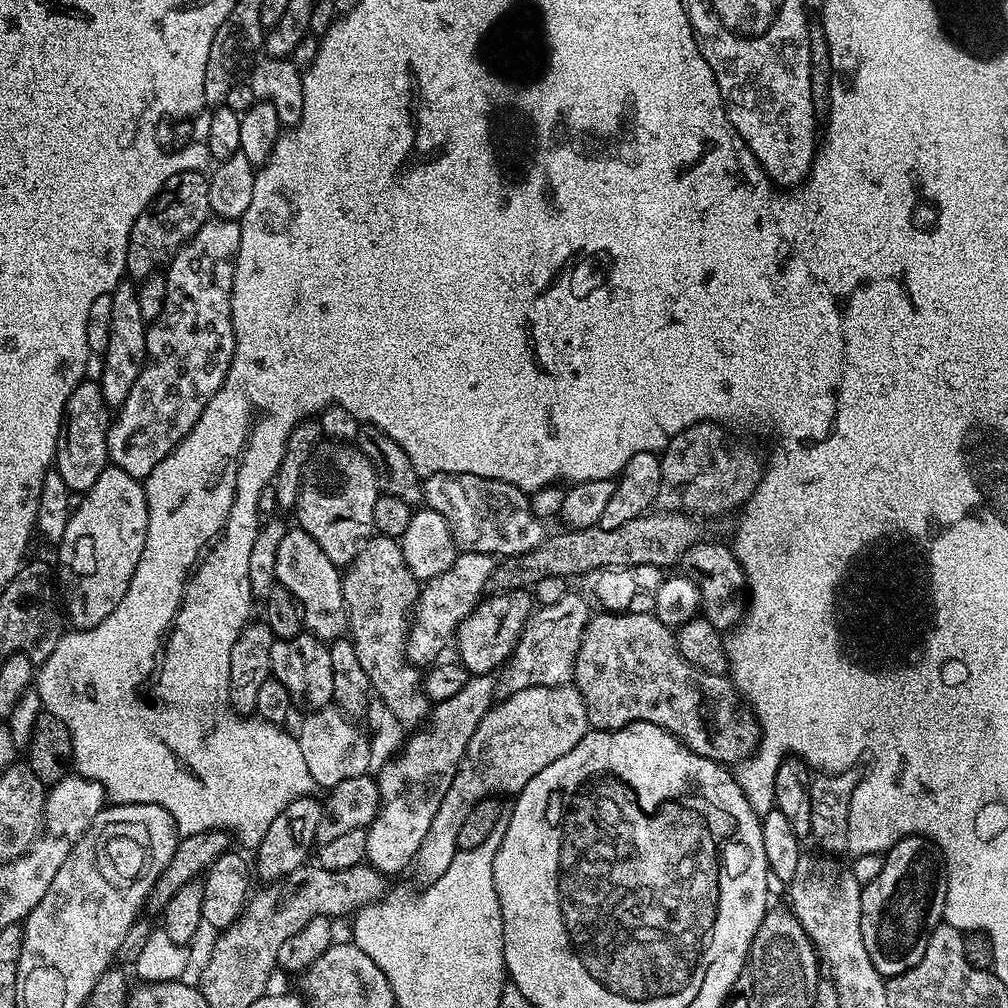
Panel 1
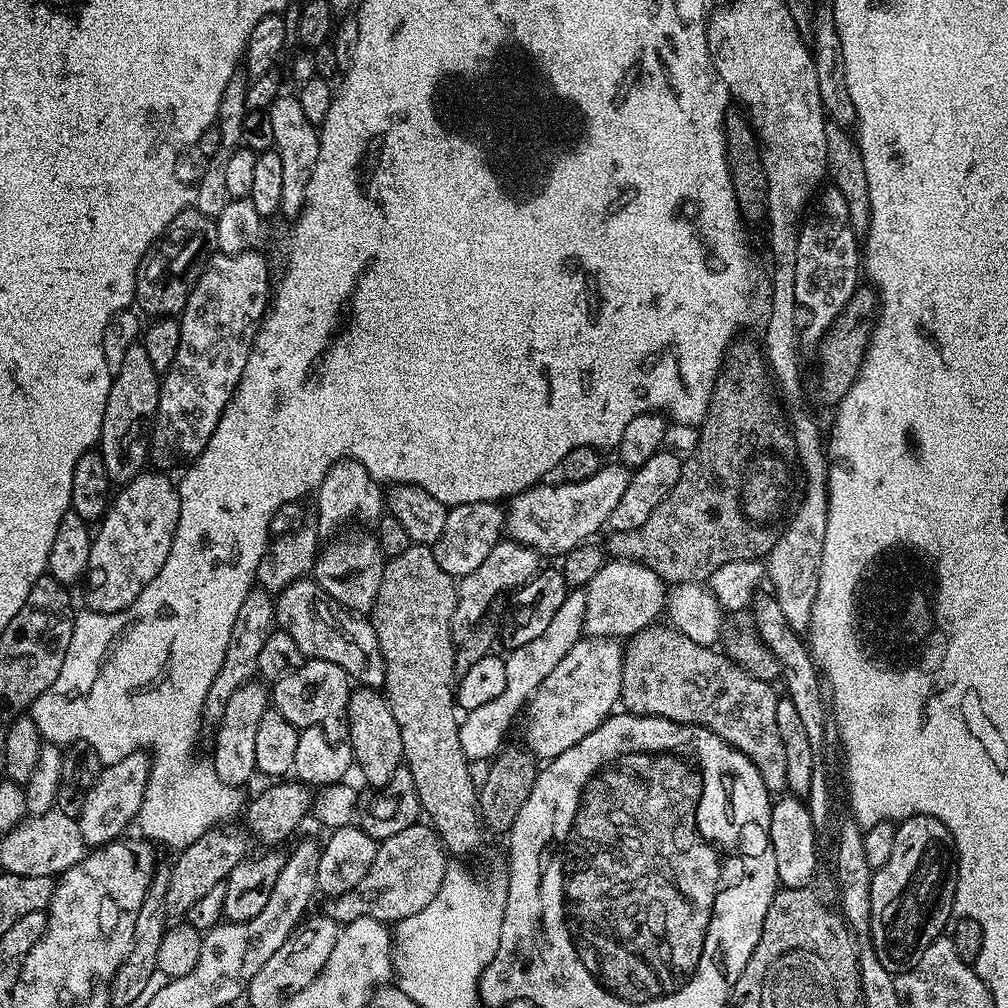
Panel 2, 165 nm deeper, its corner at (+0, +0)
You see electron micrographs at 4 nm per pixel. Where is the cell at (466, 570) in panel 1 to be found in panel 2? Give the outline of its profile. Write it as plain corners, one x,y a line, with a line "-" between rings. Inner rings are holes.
502,538
490,550
490,556
474,574
466,574
459,577
456,590
456,609
452,619
452,631
456,634
468,634
473,631
472,628
488,612
488,607
499,598
503,592
507,594
515,593
517,588
523,588
533,576
541,571
542,563
541,553
528,548
524,544
519,544
517,540
511,538

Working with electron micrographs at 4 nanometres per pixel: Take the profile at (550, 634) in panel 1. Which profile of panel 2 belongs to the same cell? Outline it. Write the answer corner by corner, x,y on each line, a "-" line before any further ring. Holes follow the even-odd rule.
608,562
599,574
590,578
586,589
586,614
585,621
589,625
601,624
608,628
607,635
612,638
631,638
640,631
642,621
640,621
640,611
644,608
645,621
652,622
656,615
661,615
666,604
666,584
661,580
659,574
653,568
646,568
643,564
635,562

